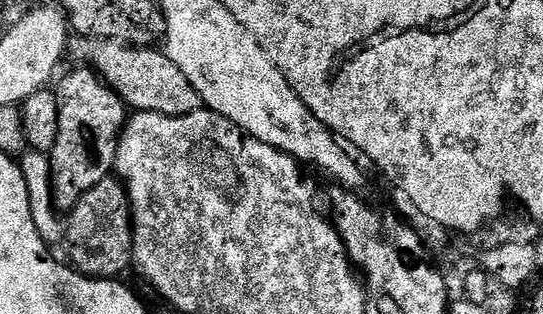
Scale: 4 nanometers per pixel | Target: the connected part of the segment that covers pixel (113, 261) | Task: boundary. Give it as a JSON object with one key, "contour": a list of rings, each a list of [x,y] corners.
{"contour":[[[110,176],[103,179],[95,188],[91,188],[75,204],[75,208],[68,211],[67,225],[65,226],[64,241],[69,242],[69,258],[73,269],[80,270],[89,278],[107,278],[117,280],[121,273],[130,269],[133,261],[133,226],[129,217],[129,201],[125,195],[125,187],[116,177]]]}

